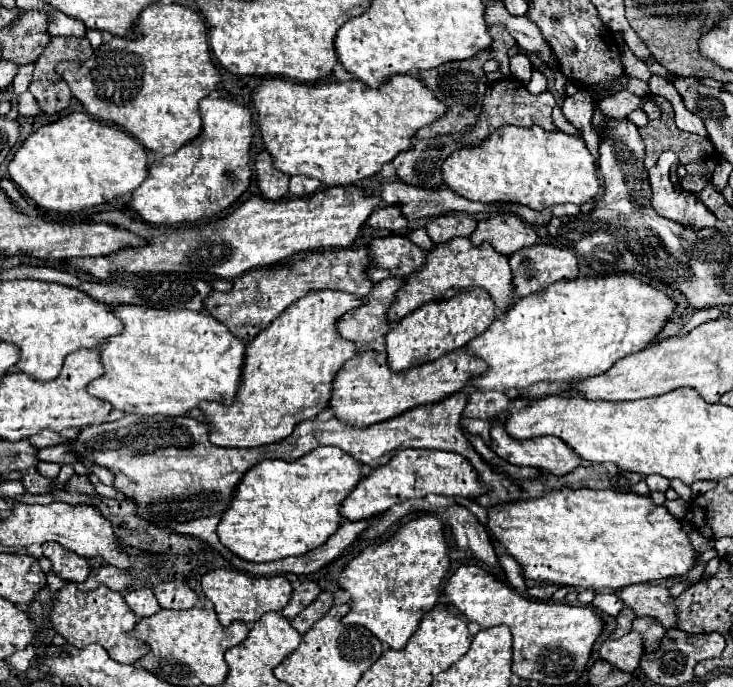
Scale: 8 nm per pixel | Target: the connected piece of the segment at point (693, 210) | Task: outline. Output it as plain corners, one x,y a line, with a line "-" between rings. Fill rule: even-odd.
663,152
659,156
659,162
649,170
649,182
653,188
651,206
657,214
683,226
715,226
717,218
711,214
711,210
707,210
707,206
697,198
697,194
677,190
677,186
671,182
671,166
677,162
679,160
673,152

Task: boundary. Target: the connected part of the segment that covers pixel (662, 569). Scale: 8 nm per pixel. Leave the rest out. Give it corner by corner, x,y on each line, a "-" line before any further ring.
557,490
557,492
551,492
551,494
545,494
543,498
533,498
533,500
517,500
517,502
509,502
509,504
503,504
499,508
493,508
489,512
489,532
505,546
507,554
513,556
521,568
523,568
523,576
525,578
531,578
531,580
537,580
537,582
553,582
557,586
573,586
573,588
591,588
591,590
597,590
597,588
609,588
613,592
625,588
625,586
631,586
631,584
647,584
647,582
659,582
659,580
665,580
665,578
677,578
677,576
687,576
689,570
695,566
697,562
697,554
695,554
695,548
689,540
689,534
683,530
683,524
669,514
669,510
665,506
657,506
651,496
641,496
641,494
635,494
635,492
611,492
611,490

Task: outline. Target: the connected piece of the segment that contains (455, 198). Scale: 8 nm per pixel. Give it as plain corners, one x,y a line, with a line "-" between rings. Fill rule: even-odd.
393,182
385,184
379,190
381,204
379,206
399,206
403,216
407,220
417,218
433,218
443,216
449,212
465,212
465,214
477,214
477,212
497,212
497,204
483,204
473,202
467,198
461,198
459,194
451,192
449,188
431,192
421,190
415,186
409,186
405,182

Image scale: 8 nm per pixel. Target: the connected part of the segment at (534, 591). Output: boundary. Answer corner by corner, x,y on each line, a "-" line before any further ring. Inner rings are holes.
535,586
535,588
529,588
527,592
537,600
551,600
551,596
555,592
555,586

